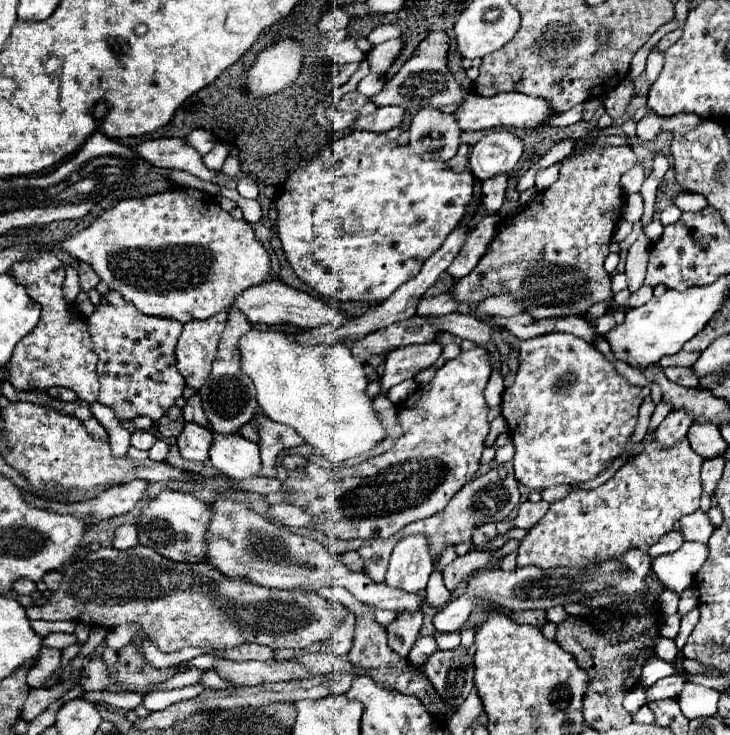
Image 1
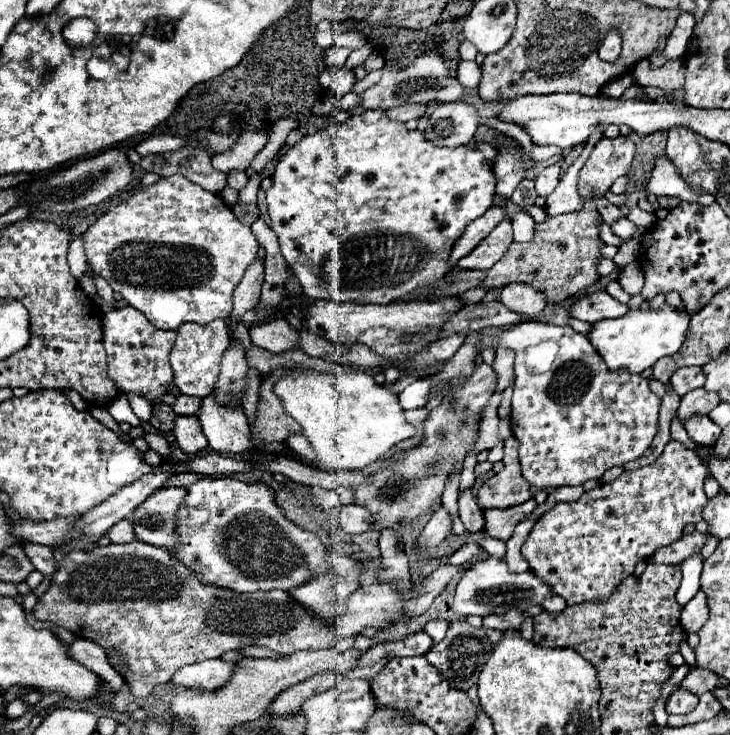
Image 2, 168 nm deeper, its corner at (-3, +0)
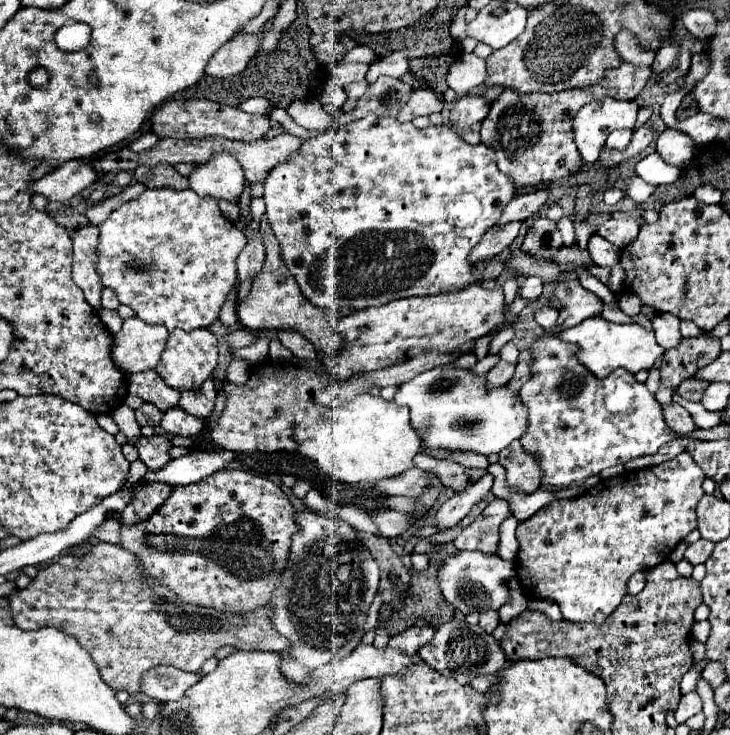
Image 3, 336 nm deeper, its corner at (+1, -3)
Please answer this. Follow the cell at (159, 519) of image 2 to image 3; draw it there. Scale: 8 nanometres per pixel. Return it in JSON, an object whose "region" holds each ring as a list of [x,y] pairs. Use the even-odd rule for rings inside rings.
{"region":[[[148,482],[144,486],[136,486],[136,494],[132,494],[132,502],[122,510],[120,518],[126,524],[136,524],[138,520],[150,518],[170,496],[172,488],[162,482]]]}

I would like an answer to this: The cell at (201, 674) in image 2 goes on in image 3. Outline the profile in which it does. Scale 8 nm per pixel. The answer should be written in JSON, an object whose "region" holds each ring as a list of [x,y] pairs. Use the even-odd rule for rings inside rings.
{"region":[[[156,666],[144,674],[140,680],[140,688],[146,696],[158,702],[172,702],[180,700],[184,692],[200,680],[198,674],[190,674],[172,666]]]}

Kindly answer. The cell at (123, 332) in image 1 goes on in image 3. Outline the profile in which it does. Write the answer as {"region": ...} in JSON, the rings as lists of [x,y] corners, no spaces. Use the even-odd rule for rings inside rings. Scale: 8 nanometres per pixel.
{"region":[[[140,318],[124,320],[124,328],[114,336],[116,344],[112,356],[126,376],[156,368],[166,346],[168,330],[164,326],[146,324]]]}

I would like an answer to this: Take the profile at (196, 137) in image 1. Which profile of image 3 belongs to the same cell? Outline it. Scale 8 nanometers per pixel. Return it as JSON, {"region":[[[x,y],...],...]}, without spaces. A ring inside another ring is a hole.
{"region":[[[146,132],[146,134],[138,136],[136,140],[132,140],[132,142],[130,142],[130,148],[132,148],[134,152],[144,152],[144,150],[150,150],[156,142],[158,142],[158,136],[154,136],[152,132]]]}

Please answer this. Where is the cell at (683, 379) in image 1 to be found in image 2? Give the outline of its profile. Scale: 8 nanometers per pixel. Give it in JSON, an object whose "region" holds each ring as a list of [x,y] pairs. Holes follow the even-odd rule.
{"region":[[[682,367],[680,371],[676,371],[676,373],[672,375],[670,381],[672,381],[674,391],[682,397],[682,395],[686,395],[686,393],[692,391],[692,389],[702,387],[704,381],[706,381],[706,377],[704,377],[704,373],[702,373],[702,367]]]}

